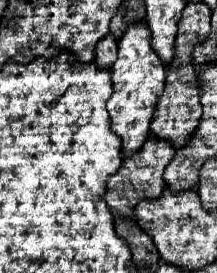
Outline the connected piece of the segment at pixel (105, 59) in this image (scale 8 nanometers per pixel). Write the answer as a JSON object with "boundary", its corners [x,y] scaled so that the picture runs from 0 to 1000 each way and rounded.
{"boundary":[[[484,132],[484,147],[465,161],[447,161],[447,198],[438,198],[438,234],[465,256],[502,256],[521,242],[521,227],[539,220],[539,154],[502,132]]]}

